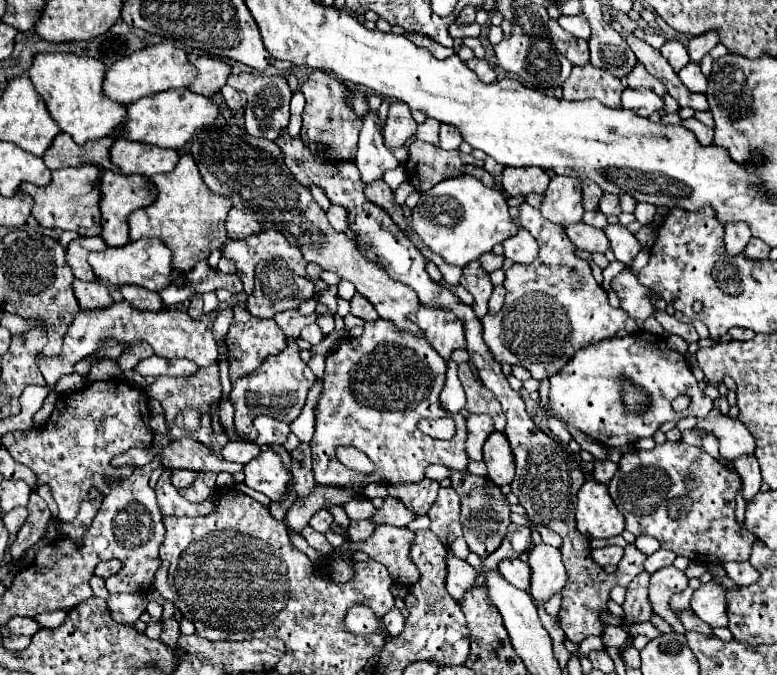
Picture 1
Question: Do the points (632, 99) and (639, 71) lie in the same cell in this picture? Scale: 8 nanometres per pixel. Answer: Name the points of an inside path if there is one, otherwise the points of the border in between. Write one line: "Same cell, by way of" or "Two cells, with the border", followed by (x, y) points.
Two cells, with the border (626, 86), (635, 89), (647, 88), (648, 90), (652, 90), (652, 92), (655, 92), (657, 95), (660, 95), (662, 97)

